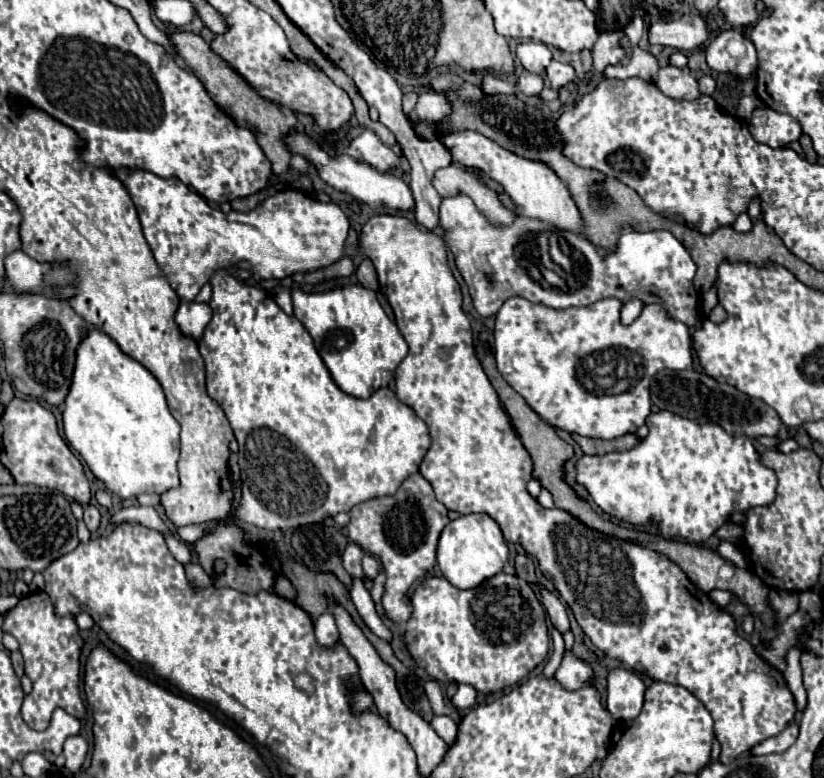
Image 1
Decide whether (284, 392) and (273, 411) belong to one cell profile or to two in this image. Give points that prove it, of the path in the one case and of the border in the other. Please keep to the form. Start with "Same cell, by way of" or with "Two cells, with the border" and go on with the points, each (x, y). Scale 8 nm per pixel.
Same cell, by way of (276, 402)

